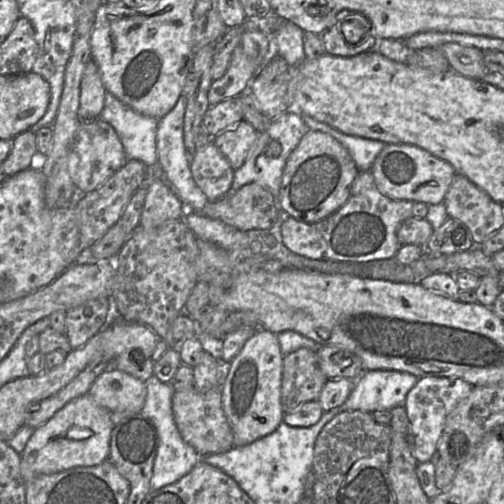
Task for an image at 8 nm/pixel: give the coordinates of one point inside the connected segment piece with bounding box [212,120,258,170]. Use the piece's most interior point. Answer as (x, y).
(235, 142)

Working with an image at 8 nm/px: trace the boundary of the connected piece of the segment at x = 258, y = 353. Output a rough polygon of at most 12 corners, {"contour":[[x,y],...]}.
{"contour":[[257,327],[227,365],[235,447],[283,422],[277,334]]}

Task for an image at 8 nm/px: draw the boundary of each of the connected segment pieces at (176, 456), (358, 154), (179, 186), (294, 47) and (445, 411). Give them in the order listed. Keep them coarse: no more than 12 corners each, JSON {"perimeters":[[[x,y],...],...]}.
{"perimeters":[[[153,375],[140,413],[158,436],[152,491],[177,482],[201,456],[183,440],[175,390]],[[307,115],[310,130],[327,133],[347,149],[359,171],[371,171],[386,145],[344,134]],[[187,99],[158,119],[157,165],[186,211],[209,200],[193,179],[184,146]],[[275,13],[246,18],[292,70],[306,60],[304,31]],[[423,377],[408,392],[412,453],[436,457],[448,415],[473,386]]]}

